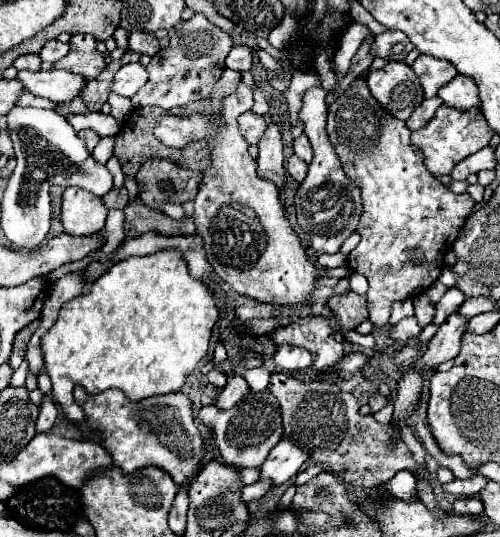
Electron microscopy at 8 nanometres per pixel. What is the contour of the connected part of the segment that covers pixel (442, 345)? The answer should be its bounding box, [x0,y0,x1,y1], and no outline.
[418,311,468,371]

